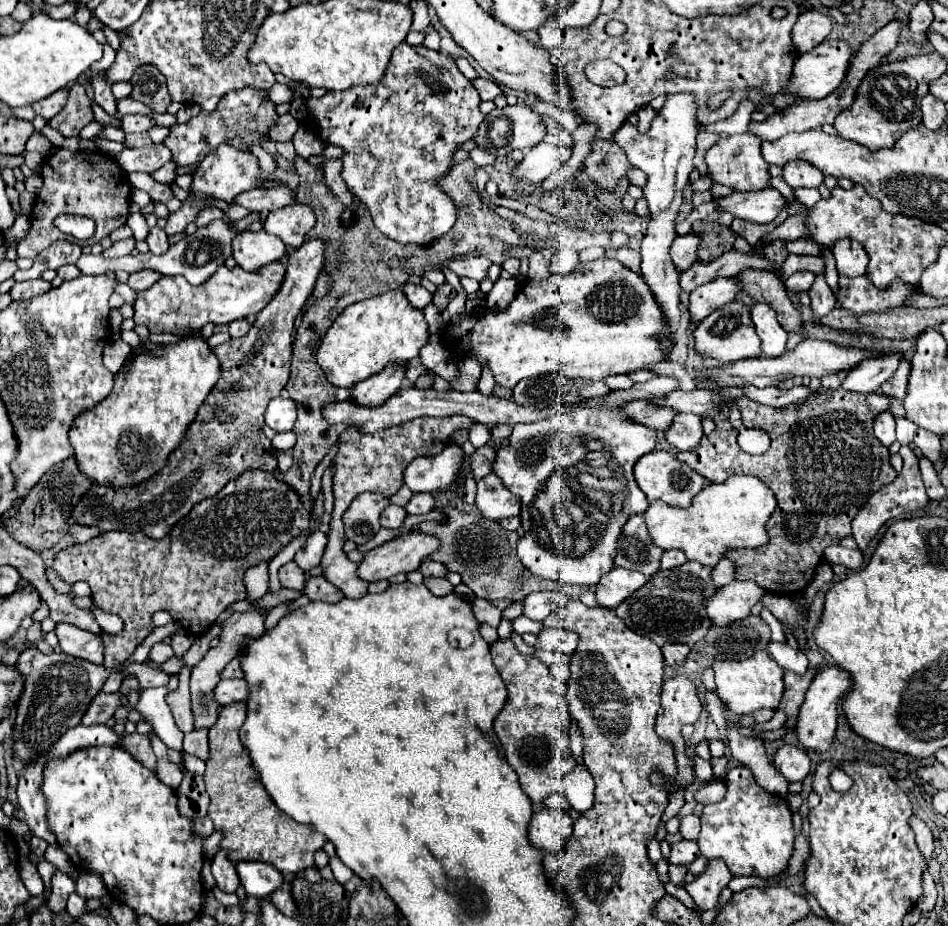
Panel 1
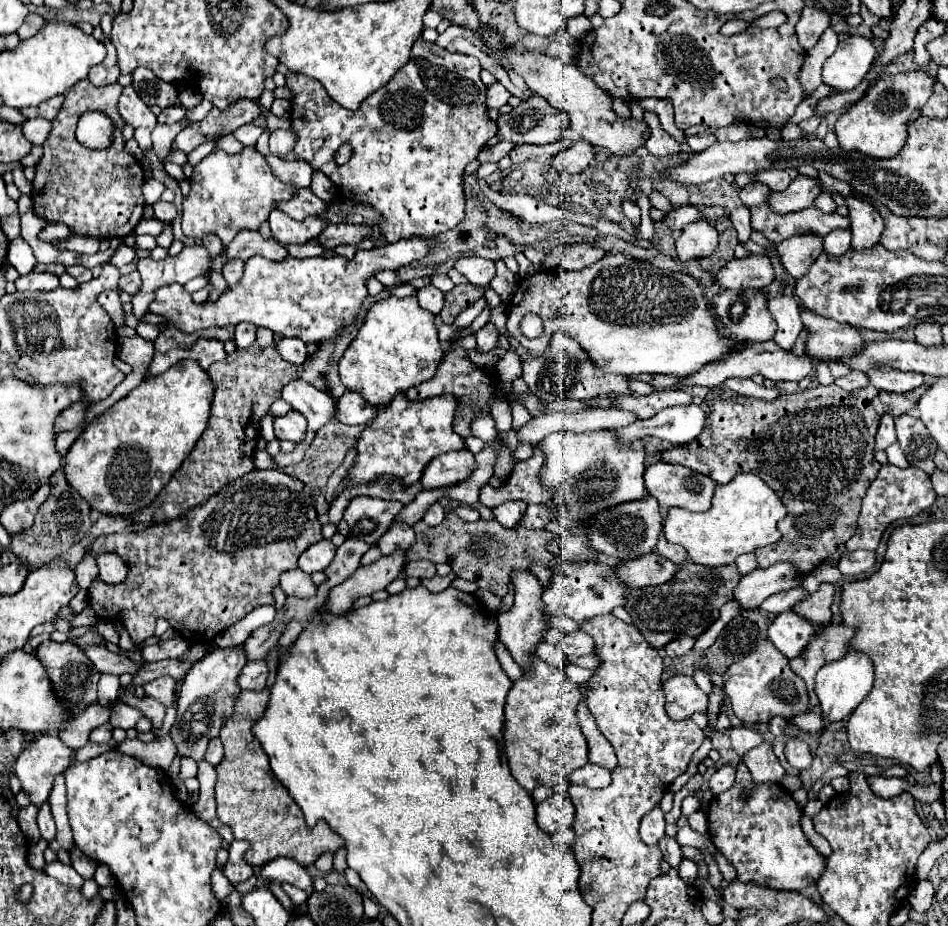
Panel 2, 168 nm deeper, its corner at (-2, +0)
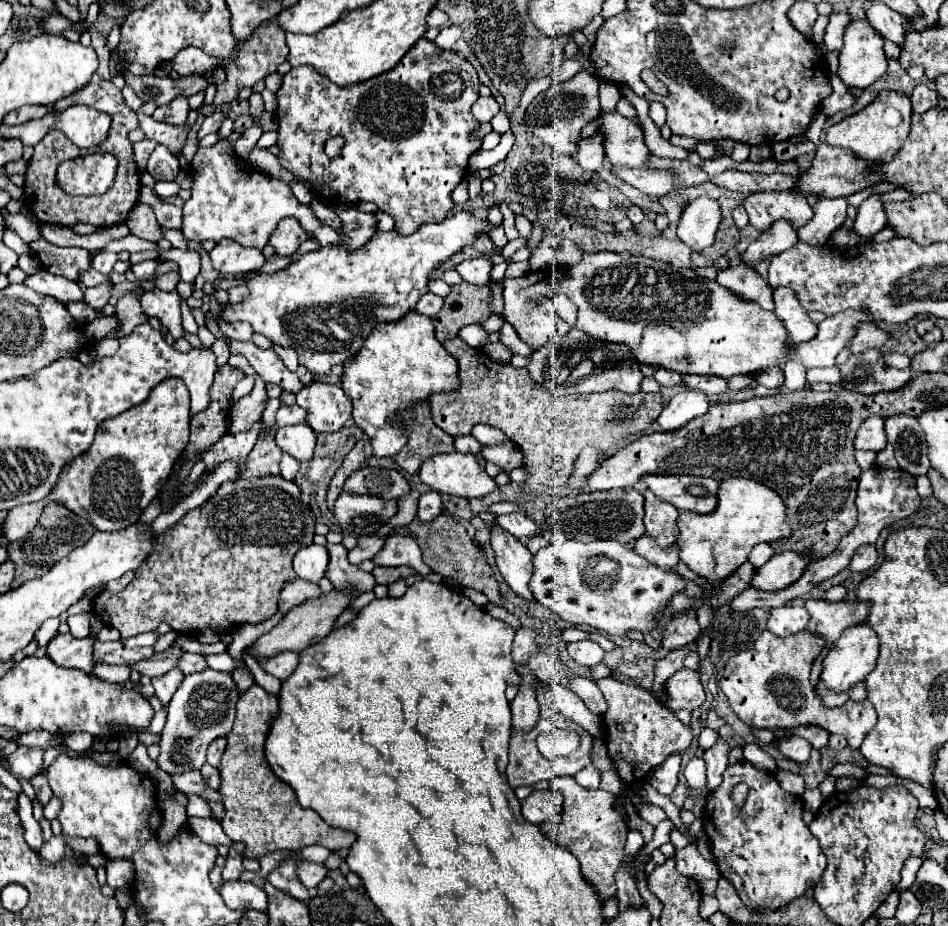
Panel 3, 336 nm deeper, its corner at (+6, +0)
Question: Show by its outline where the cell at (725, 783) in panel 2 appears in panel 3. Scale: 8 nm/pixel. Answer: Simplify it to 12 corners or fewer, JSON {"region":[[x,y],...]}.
{"region":[[719,736],[705,750],[707,788],[713,792],[727,768],[729,744]]}

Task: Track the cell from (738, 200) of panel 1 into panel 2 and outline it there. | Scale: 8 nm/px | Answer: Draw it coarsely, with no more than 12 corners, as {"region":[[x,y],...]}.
{"region":[[797,176],[787,190],[769,192],[769,208],[789,214],[813,206],[821,186]]}

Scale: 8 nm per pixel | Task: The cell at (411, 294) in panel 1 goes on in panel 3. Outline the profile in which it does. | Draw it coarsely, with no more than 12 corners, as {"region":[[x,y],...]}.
{"region":[[427,292],[417,302],[423,316],[433,318],[441,310],[443,300]]}

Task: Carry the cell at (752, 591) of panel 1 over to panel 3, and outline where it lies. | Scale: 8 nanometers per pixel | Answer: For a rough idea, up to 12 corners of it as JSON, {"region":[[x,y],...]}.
{"region":[[779,552],[753,576],[757,590],[787,588],[813,558]]}

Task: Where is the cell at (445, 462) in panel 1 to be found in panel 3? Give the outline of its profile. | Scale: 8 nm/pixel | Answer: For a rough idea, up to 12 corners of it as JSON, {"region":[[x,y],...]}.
{"region":[[435,454],[421,482],[437,492],[483,498],[497,482],[477,456]]}

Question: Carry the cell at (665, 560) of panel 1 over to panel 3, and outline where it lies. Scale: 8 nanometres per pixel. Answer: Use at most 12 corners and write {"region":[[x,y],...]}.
{"region":[[645,490],[647,534],[661,546],[679,536],[677,508]]}

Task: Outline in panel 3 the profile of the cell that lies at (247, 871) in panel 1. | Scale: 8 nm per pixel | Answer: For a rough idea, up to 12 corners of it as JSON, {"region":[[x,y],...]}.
{"region":[[299,862],[301,882],[313,890],[329,876],[325,864]]}

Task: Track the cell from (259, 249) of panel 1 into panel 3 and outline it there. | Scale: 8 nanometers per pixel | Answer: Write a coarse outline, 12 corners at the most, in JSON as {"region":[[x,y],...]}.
{"region":[[229,240],[217,242],[211,254],[221,274],[257,270],[265,264],[261,250]]}

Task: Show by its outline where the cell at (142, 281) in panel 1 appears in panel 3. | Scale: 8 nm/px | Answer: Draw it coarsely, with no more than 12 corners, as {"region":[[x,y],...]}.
{"region":[[111,284],[85,290],[83,302],[101,310],[109,302]]}

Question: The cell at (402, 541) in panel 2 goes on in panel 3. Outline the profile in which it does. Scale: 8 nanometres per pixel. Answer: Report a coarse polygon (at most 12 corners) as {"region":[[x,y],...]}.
{"region":[[393,534],[375,554],[377,566],[431,568],[411,536]]}

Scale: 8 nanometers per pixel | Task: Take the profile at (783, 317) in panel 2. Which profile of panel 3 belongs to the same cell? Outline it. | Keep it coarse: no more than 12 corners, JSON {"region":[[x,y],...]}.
{"region":[[777,288],[775,314],[795,344],[809,342],[817,324],[791,288]]}

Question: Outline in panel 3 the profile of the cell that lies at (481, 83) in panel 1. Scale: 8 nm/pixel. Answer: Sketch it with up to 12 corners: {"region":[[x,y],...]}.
{"region":[[479,96],[471,108],[479,124],[491,122],[501,108],[493,96]]}

